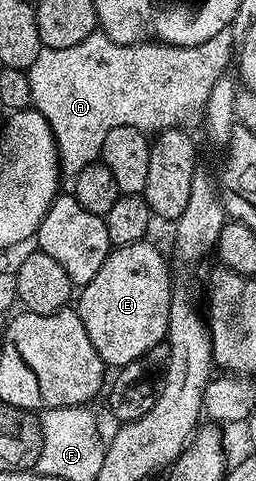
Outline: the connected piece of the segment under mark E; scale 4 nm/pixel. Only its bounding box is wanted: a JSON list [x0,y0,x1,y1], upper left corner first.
[76,240,175,368]

